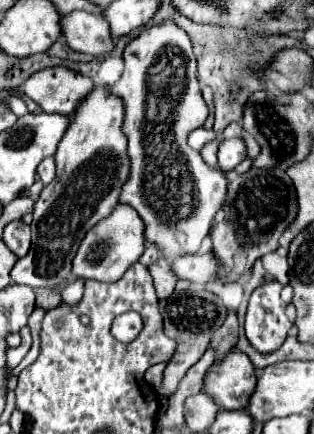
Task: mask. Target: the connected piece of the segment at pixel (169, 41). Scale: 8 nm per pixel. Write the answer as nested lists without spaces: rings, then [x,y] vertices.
[[[166,19],[156,27],[144,29],[136,39],[132,39],[124,49],[124,73],[110,87],[118,97],[124,99],[124,133],[128,137],[128,155],[132,159],[132,175],[120,193],[120,203],[132,205],[142,217],[146,231],[144,237],[148,243],[158,245],[160,253],[168,259],[174,255],[196,253],[200,249],[202,239],[210,231],[210,223],[214,215],[224,207],[224,199],[228,195],[228,177],[218,165],[210,167],[198,151],[188,147],[186,135],[202,127],[208,117],[208,107],[198,91],[196,83],[196,57],[192,53],[190,39],[176,21]]]

